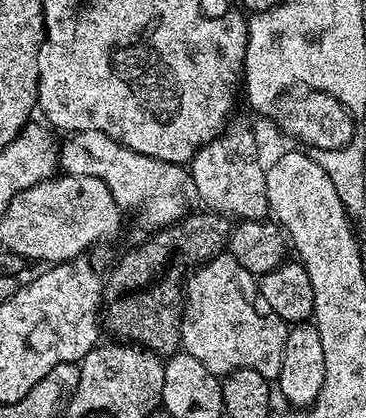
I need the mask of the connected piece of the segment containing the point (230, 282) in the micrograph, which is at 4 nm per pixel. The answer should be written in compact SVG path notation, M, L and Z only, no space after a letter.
M229 253L215 255L208 262L195 266L189 272L188 278L184 283L184 298L182 300L182 346L181 350L185 354L196 357L196 361L200 361L200 365L204 365L204 369L208 369L213 375L225 377L236 369L256 369L256 373L260 373L260 377L271 381L277 380L280 373L280 365L284 365L284 345L288 341L288 333L290 327L276 313L276 309L272 309L272 305L268 305L268 301L264 301L264 293L260 293L258 288L259 280L252 273L248 273L248 269L244 269L244 265L240 265L240 261L236 261Z

